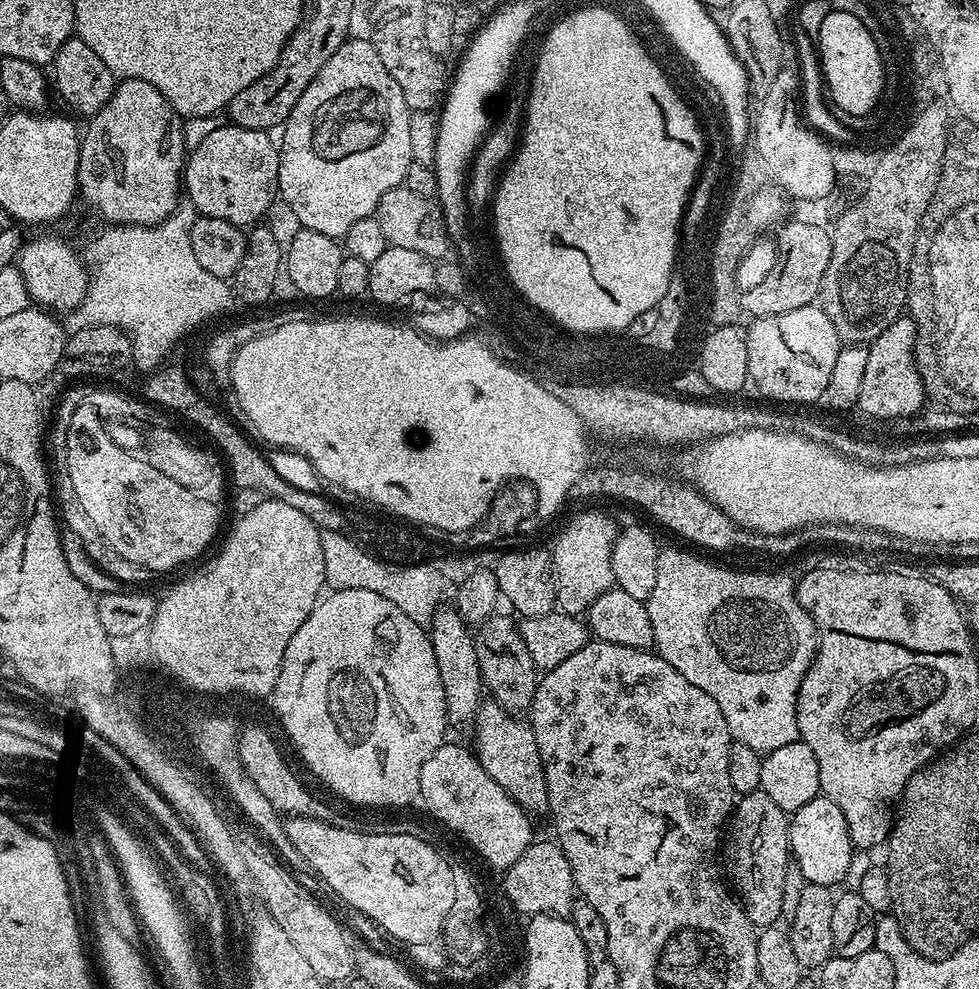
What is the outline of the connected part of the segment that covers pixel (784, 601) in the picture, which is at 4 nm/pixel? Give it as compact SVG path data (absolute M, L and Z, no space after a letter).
M665 547L658 558L658 582L654 582L654 590L650 590L650 598L646 602L650 625L653 626L655 651L666 662L670 662L670 666L674 666L674 670L678 670L678 674L682 674L686 682L694 682L698 690L706 690L706 694L710 694L710 698L718 702L718 710L722 710L722 718L726 718L726 726L733 741L745 743L750 749L761 754L778 750L778 746L786 746L800 735L796 717L796 699L800 693L802 678L816 659L816 623L812 621L812 613L798 602L793 577L783 576L780 572L739 572L736 568L723 568L720 564L711 564L710 561L695 556L700 554L692 552Z

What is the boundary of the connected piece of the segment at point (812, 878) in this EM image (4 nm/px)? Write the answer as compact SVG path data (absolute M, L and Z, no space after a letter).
M824 795L815 796L806 806L791 813L788 825L788 847L791 859L802 870L809 884L836 886L844 879L853 854L852 839L842 818L842 810Z

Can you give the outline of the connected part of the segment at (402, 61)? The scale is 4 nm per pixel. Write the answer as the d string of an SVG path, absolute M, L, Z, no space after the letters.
M387 2L377 10L378 21L376 35L371 38L372 45L374 50L378 50L378 58L382 58L382 66L386 66L390 78L398 82L398 90L402 90L402 98L406 98L408 111L439 109L450 87L450 71L443 64L444 60L423 42L418 6L413 2L400 5Z

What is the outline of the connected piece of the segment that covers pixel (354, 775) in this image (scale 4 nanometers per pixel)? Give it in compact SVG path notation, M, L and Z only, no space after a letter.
M338 589L329 591L317 600L306 622L302 622L294 638L290 638L290 646L286 646L286 654L282 658L278 682L272 691L270 703L276 707L276 716L280 719L289 742L296 747L296 752L304 759L305 766L317 776L317 781L321 785L332 784L337 794L344 792L344 796L352 796L352 800L368 800L368 804L373 804L377 810L400 808L419 797L422 766L426 758L430 758L430 754L434 754L434 750L438 750L445 743L444 732L449 731L448 703L442 690L442 674L438 670L438 658L434 658L434 646L426 628L408 618L393 602L388 602L381 594L374 594L369 590Z

